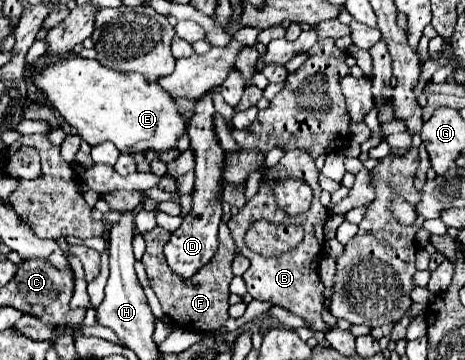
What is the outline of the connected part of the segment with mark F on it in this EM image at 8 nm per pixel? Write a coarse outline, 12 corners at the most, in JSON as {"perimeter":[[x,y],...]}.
{"perimeter":[[226,223],[208,265],[178,281],[162,227],[142,233],[142,263],[164,315],[180,329],[210,333],[228,315],[232,261]]}

